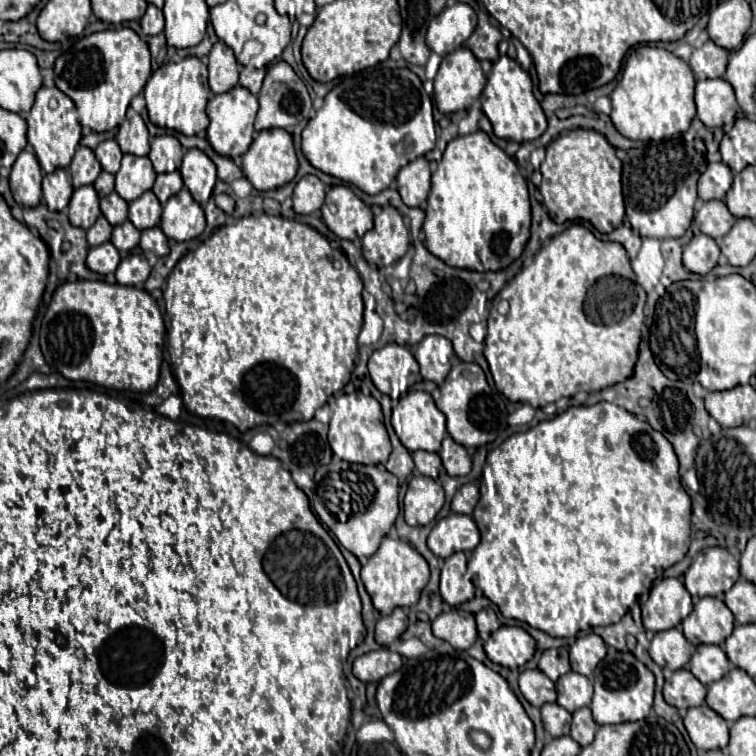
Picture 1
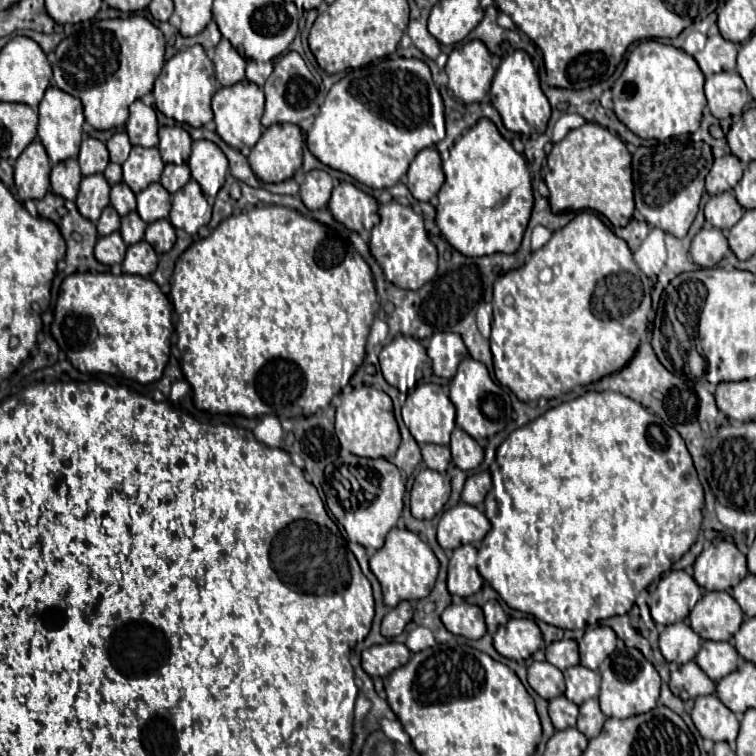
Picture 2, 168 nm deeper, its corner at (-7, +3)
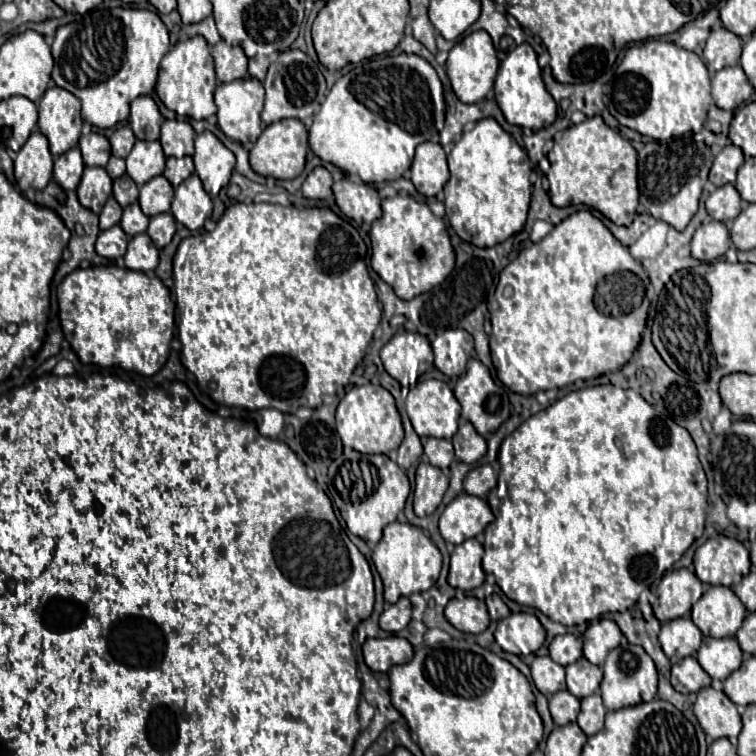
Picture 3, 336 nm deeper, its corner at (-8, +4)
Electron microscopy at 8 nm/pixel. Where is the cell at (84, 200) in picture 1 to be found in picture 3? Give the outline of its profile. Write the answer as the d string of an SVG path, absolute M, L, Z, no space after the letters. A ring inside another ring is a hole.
M85 168L81 184L77 188L79 202L93 210L95 214L101 212L107 198L111 196L111 178L103 168Z

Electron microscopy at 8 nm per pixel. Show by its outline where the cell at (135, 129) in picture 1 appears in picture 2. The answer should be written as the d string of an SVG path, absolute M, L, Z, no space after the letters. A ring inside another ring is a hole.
M140 99L130 107L130 119L126 121L126 133L132 145L156 147L158 145L158 121L156 111L144 105Z

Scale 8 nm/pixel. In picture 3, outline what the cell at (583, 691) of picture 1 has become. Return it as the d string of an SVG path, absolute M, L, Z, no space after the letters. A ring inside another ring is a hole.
M579 658L575 664L569 664L565 670L567 670L567 690L575 698L581 700L599 690L603 672L599 666L591 664L587 658Z

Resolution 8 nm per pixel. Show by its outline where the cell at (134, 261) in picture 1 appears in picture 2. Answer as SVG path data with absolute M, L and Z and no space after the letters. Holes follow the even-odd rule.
M138 241L128 247L126 257L122 261L122 271L132 273L132 275L150 277L156 271L156 265L158 265L156 251L146 241Z

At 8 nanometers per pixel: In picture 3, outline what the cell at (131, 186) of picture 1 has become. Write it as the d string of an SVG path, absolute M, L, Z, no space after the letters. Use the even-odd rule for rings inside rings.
M135 142L131 154L125 160L127 174L133 178L133 182L137 182L137 186L143 186L155 176L161 176L165 170L165 154L159 142Z

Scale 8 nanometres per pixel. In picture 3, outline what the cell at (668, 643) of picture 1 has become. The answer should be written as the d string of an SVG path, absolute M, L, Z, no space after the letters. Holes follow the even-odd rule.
M689 616L675 618L673 622L665 622L659 632L661 648L669 658L693 656L701 646L701 638L703 638L701 630L693 624Z

